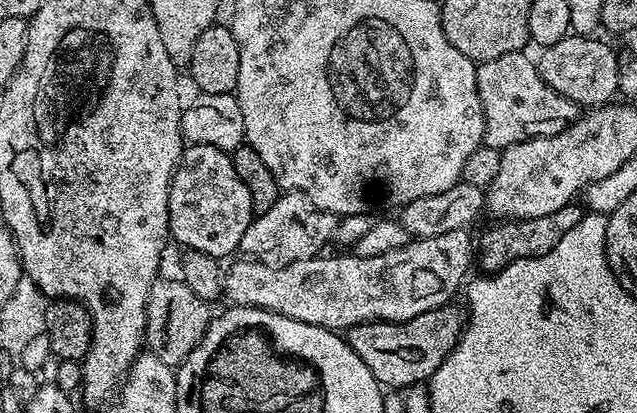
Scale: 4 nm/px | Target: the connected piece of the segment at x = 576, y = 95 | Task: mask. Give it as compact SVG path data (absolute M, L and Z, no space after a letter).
M570 34L544 49L540 53L541 60L539 56L543 82L547 82L551 90L563 94L563 98L571 98L571 102L586 109L610 103L618 95L621 60L611 45L597 39L593 36Z

